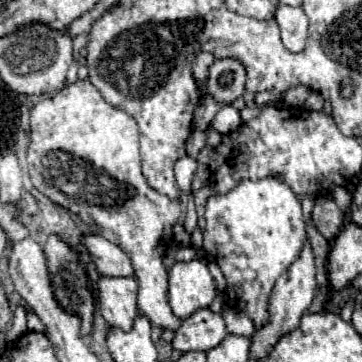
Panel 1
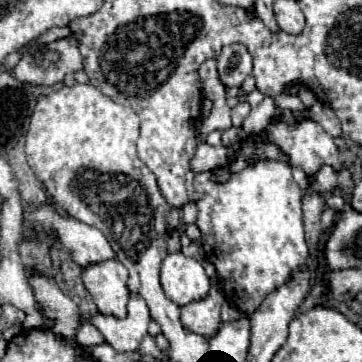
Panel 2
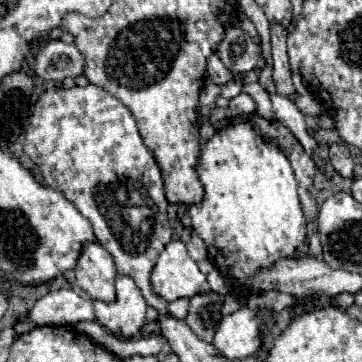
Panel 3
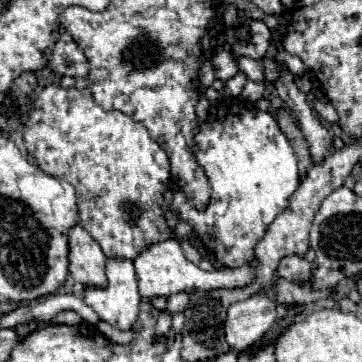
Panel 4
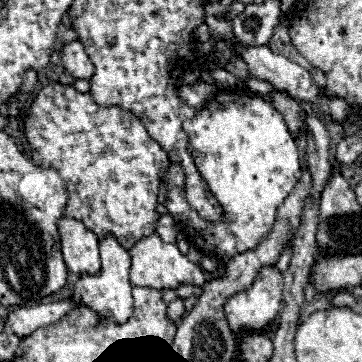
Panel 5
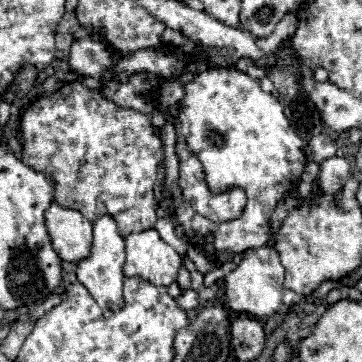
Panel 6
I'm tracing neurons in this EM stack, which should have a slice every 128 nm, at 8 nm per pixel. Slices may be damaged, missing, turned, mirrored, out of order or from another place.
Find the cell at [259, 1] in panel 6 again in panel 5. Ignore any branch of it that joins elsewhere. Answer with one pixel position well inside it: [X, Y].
[255, 26]

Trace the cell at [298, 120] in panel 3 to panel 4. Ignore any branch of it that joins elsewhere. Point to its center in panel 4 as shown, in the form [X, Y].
[249, 66]

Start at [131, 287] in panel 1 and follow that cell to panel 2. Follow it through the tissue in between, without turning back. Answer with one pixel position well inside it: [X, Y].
[106, 281]

